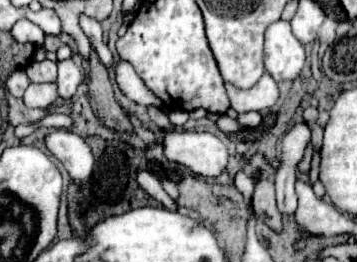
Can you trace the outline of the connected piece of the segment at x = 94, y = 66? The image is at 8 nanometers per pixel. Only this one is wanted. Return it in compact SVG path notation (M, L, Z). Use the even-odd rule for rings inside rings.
M91 50L91 72L89 72L89 98L91 98L91 108L95 110L99 122L113 130L121 132L133 132L133 126L129 118L125 116L123 108L117 104L111 88L111 80L107 74L105 64L99 60L97 52Z

